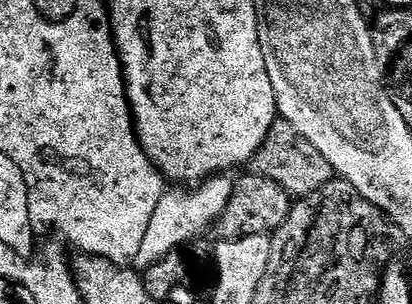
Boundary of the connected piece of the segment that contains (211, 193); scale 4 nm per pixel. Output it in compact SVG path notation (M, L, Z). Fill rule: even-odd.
M227 174L215 175L192 188L173 188L166 191L149 220L148 231L141 240L140 251L133 263L134 269L139 272L148 270L157 261L180 249L181 244L195 239L206 229L208 231L223 215L235 191L236 181L230 178Z

